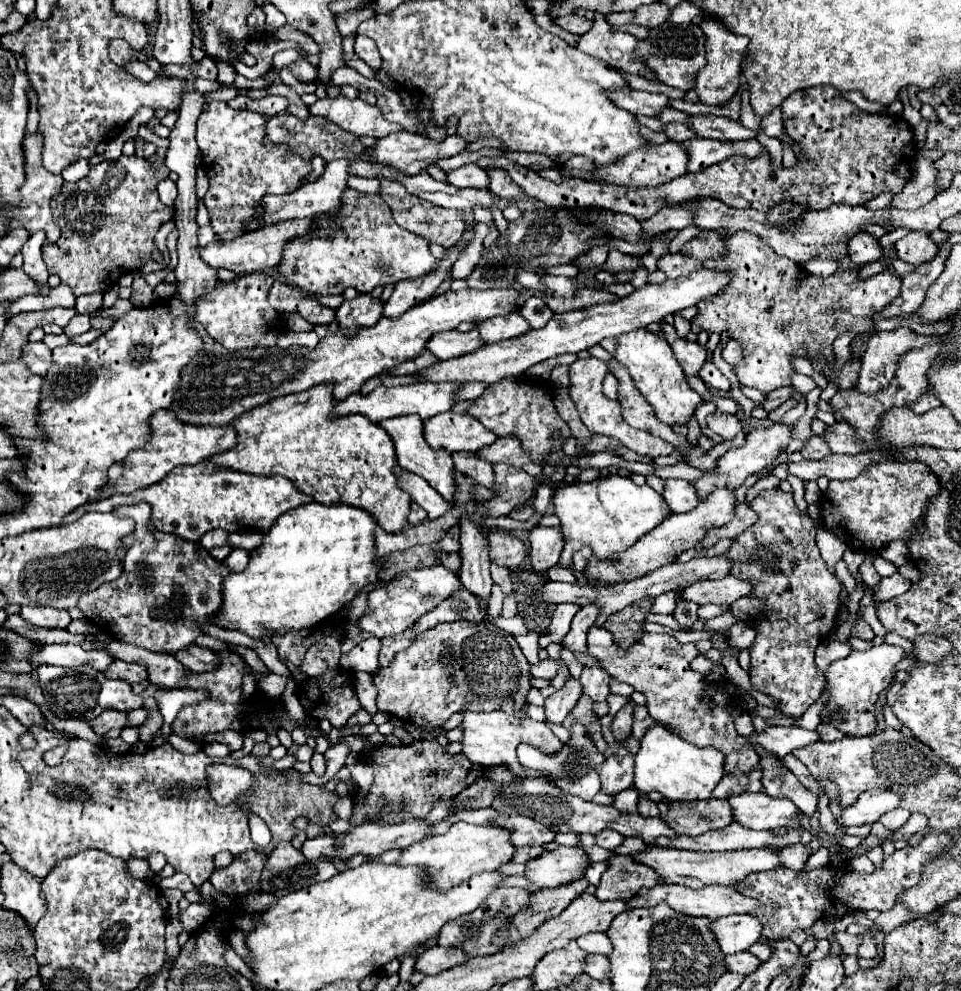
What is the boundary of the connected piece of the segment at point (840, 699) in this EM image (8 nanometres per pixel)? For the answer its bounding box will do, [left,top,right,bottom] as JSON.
[822,645,904,737]

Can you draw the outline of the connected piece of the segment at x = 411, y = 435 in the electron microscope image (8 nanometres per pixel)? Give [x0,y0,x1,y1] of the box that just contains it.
[378,415,454,503]

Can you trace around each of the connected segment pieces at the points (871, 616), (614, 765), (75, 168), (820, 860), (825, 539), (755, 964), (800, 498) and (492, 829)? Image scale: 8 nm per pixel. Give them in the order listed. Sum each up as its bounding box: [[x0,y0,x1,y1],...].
[[862,607,886,633],[598,753,634,795],[62,159,90,181],[801,847,829,877],[815,527,847,575],[726,951,762,975],[786,475,808,515],[400,821,516,889]]

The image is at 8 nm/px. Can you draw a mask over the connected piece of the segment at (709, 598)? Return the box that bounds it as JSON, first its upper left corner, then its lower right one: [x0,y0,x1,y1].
[682,575,754,605]

